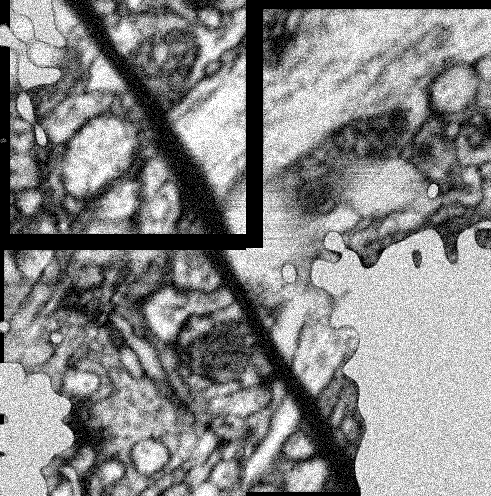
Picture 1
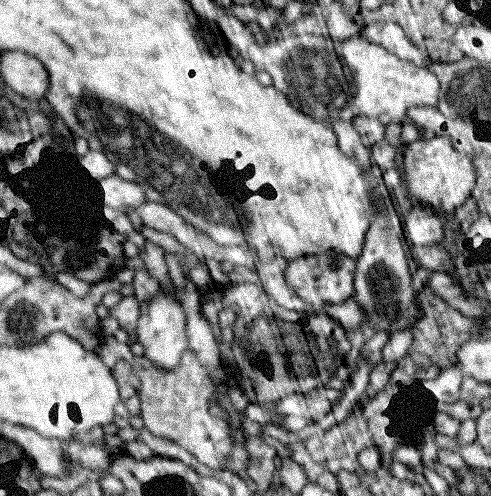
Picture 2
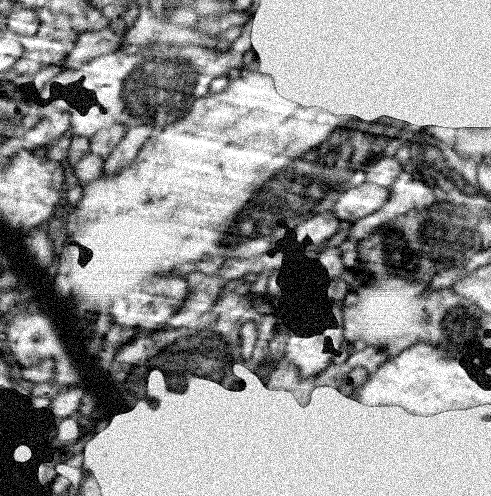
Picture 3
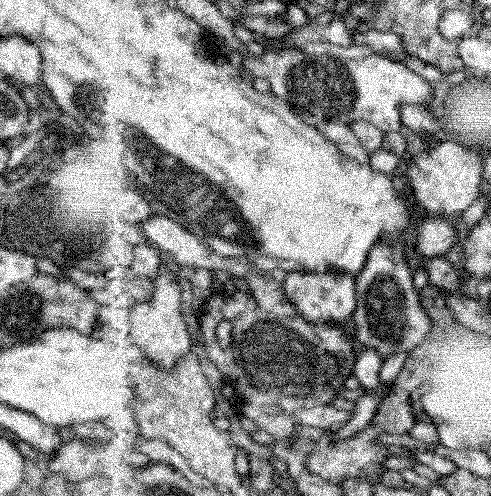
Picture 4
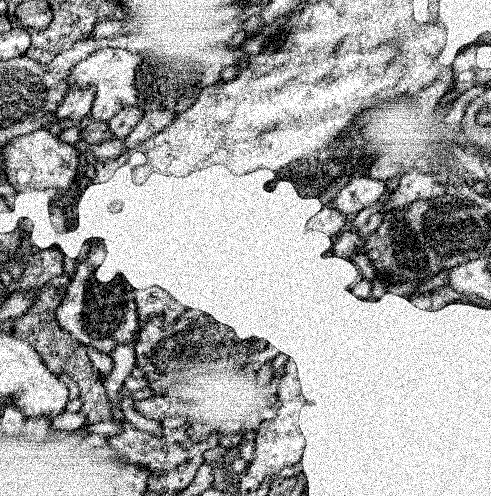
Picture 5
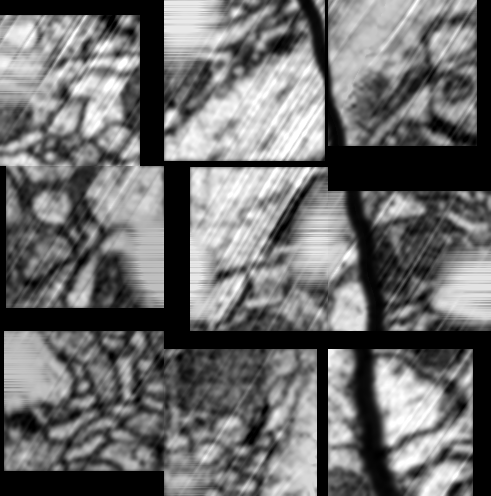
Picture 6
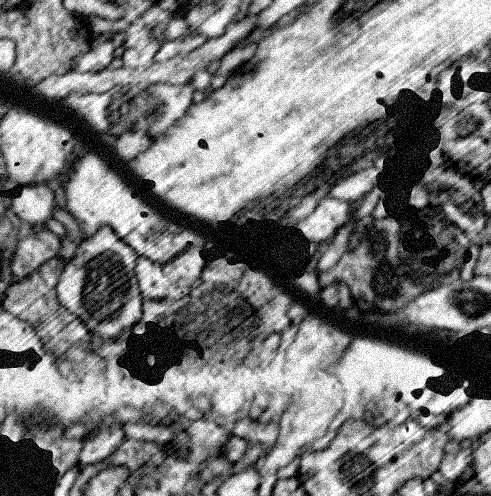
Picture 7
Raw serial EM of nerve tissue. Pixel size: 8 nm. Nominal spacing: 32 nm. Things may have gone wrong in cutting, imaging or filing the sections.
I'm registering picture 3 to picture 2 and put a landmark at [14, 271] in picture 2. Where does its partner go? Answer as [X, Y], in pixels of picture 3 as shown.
[469, 277]

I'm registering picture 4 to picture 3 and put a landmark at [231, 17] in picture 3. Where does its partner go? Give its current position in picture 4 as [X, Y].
[251, 20]

